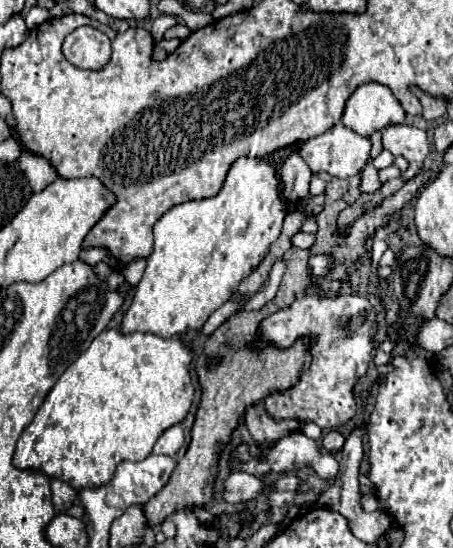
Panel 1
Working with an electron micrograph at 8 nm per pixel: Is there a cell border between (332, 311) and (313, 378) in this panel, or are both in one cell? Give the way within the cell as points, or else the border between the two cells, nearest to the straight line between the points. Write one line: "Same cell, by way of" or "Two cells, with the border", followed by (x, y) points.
Same cell, by way of (323, 344)

